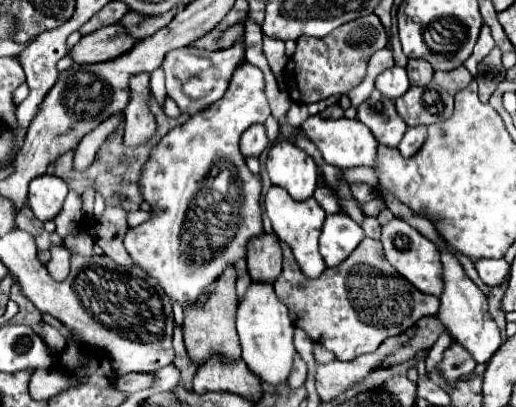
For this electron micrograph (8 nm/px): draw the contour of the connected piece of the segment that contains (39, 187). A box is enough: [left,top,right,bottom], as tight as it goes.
[29,175,67,221]

